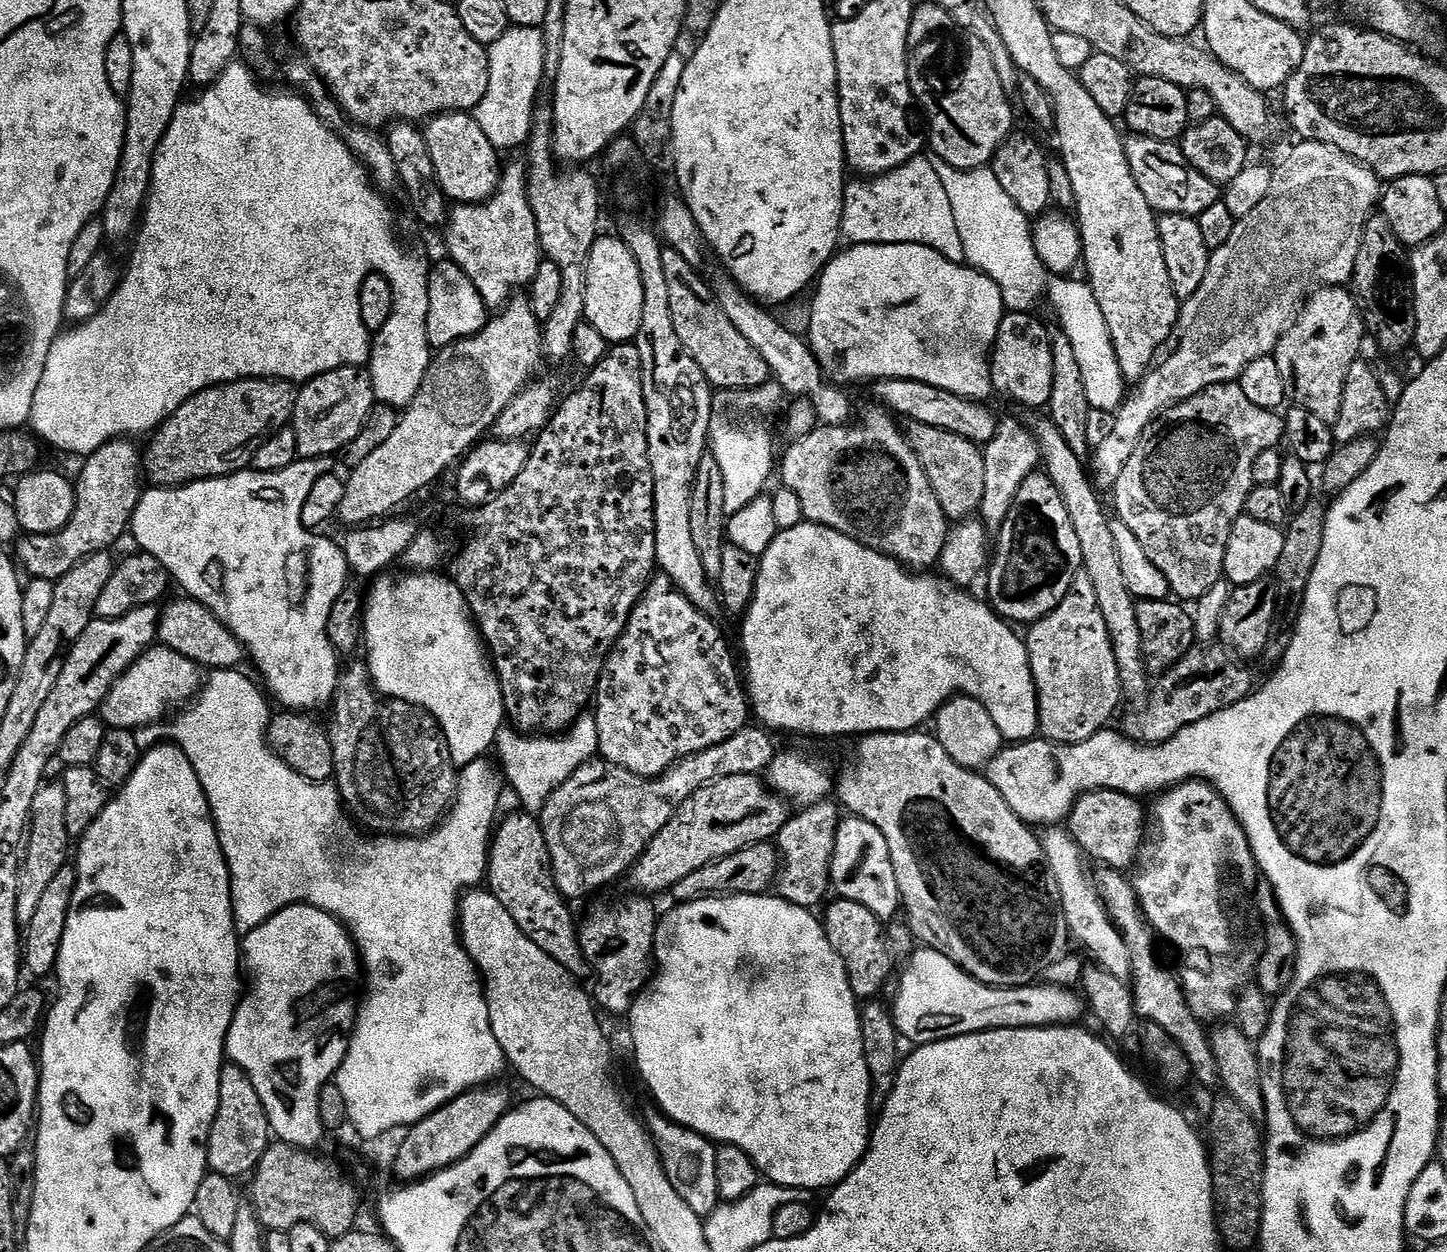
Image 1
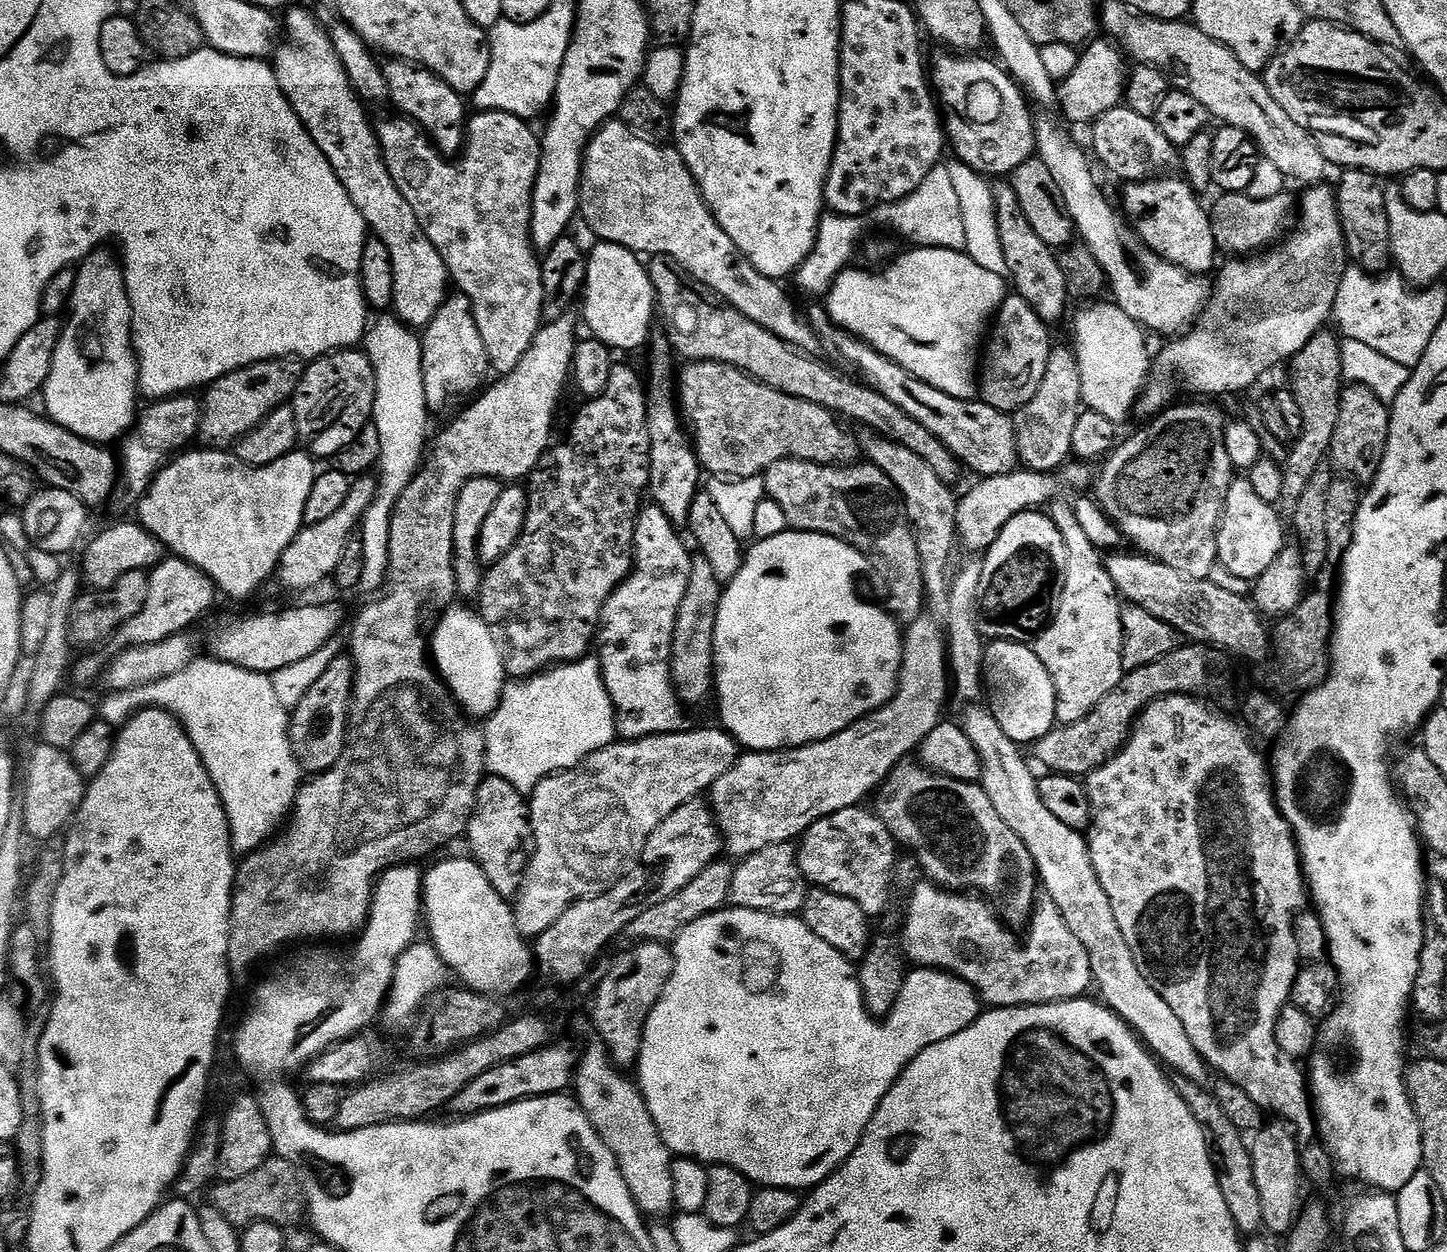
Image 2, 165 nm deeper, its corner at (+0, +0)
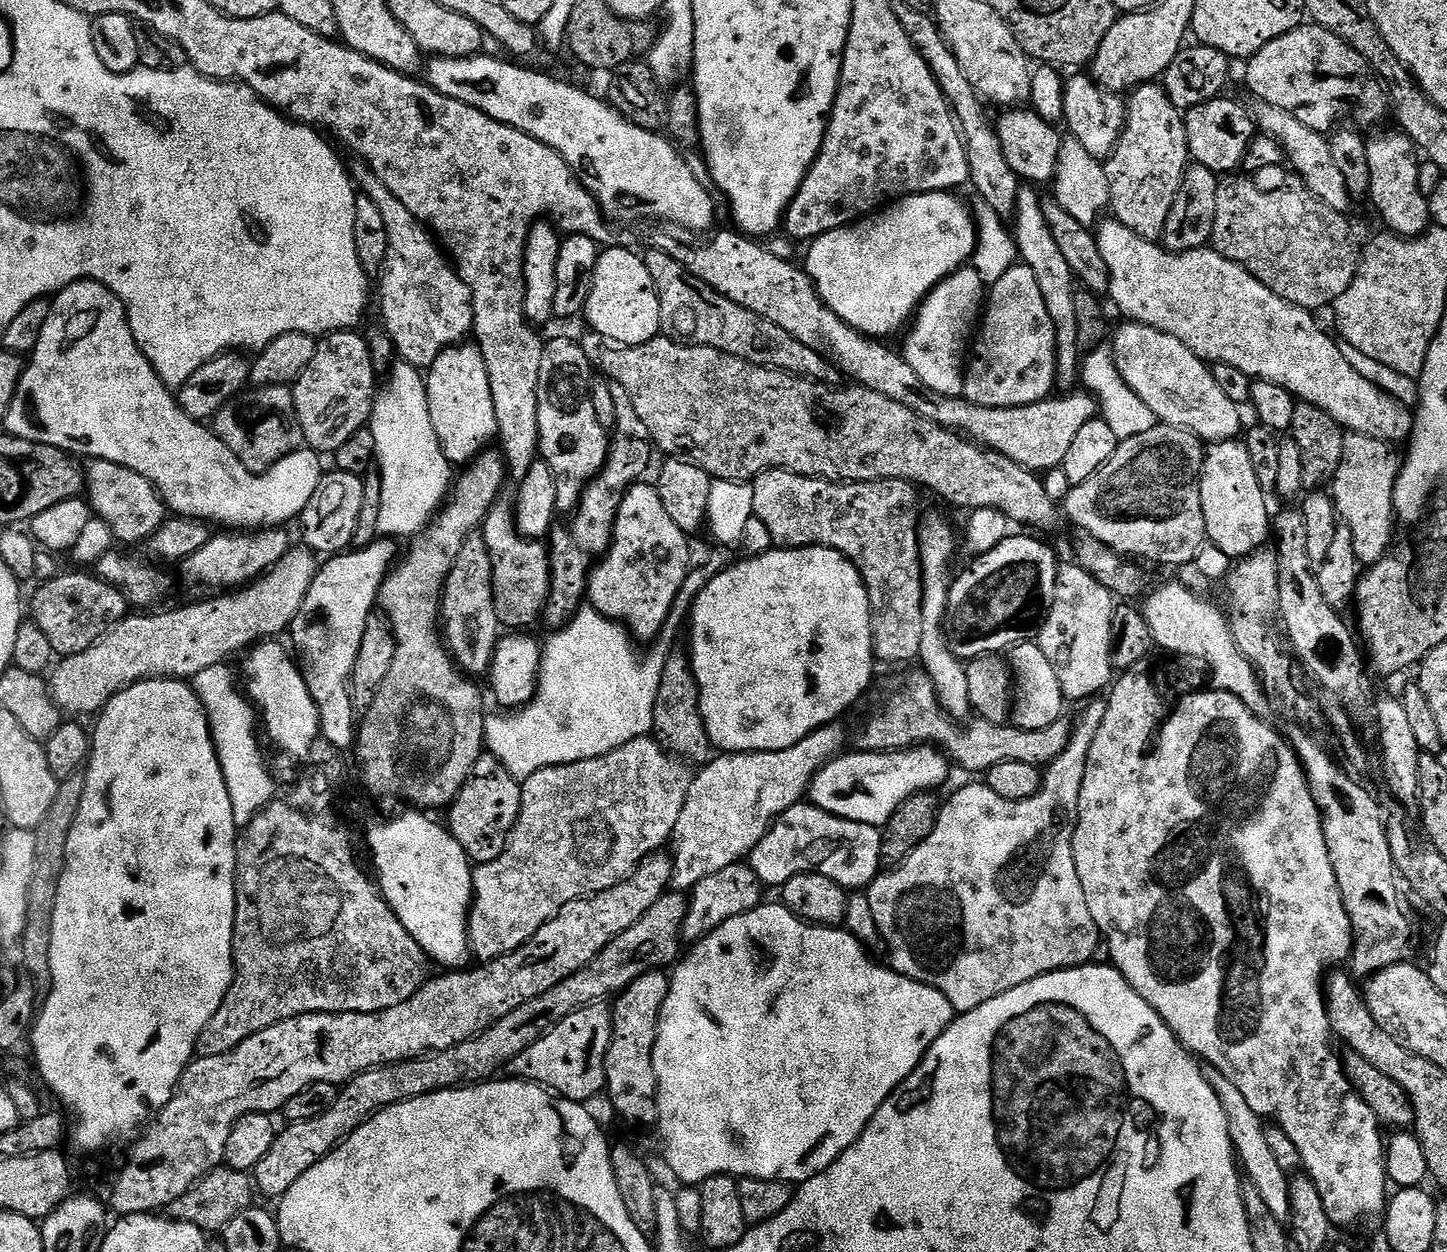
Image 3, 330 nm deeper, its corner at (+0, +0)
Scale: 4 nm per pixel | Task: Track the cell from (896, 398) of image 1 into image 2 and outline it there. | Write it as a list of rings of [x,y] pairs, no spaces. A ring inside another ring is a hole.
[[[616,118],[603,124],[584,149],[578,216],[588,223],[597,241],[629,248],[648,258],[668,256],[715,296],[734,306],[738,314],[758,322],[762,330],[770,330],[774,338],[782,338],[799,352],[821,351],[820,337],[811,323],[800,317],[781,285],[763,276],[734,246],[730,234],[718,226],[696,179],[675,147],[645,142]]]

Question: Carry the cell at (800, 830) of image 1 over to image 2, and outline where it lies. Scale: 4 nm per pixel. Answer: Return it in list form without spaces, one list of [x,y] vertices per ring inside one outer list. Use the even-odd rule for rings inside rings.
[[[791,843],[771,844],[743,857],[734,867],[729,901],[737,908],[772,912],[775,916],[791,916],[804,907],[810,885],[796,865],[796,848]]]

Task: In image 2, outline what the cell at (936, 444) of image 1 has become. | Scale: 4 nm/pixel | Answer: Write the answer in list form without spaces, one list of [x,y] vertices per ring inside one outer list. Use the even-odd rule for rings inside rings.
[[[653,256],[647,261],[646,267],[656,291],[659,315],[664,315],[664,320],[668,323],[666,332],[670,343],[679,355],[681,352],[685,356],[685,361],[713,360],[729,364],[782,394],[821,404],[845,421],[865,424],[883,439],[893,440],[895,444],[914,450],[914,454],[926,461],[944,484],[956,486],[959,482],[960,472],[962,473],[959,458],[946,450],[946,446],[942,446],[942,442],[938,442],[938,438],[930,434],[930,430],[926,430],[922,422],[914,422],[914,418],[910,418],[906,410],[894,406],[894,402],[890,402],[886,394],[878,394],[878,390],[857,379],[839,376],[834,369],[827,368],[822,361],[816,360],[820,358],[815,355],[799,352],[794,346],[782,342],[782,338],[774,338],[770,330],[762,330],[758,322],[750,322],[750,318],[738,314],[734,306],[727,304],[721,296],[715,296],[670,257]]]

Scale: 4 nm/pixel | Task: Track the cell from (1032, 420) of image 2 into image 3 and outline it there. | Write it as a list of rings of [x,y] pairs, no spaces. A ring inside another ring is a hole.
[[[1022,186],[1018,190],[1018,206],[1014,217],[1014,235],[1016,251],[1019,259],[1030,270],[1034,270],[1034,278],[1038,278],[1038,290],[1042,290],[1042,302],[1046,302],[1046,310],[1050,310],[1050,322],[1054,322],[1056,331],[1056,382],[1060,390],[1072,390],[1077,387],[1078,377],[1082,372],[1082,353],[1078,348],[1078,323],[1074,312],[1074,298],[1078,289],[1077,281],[1072,275],[1062,250],[1058,250],[1058,242],[1054,242],[1054,234],[1050,234],[1050,226],[1046,226],[1046,214],[1042,214],[1041,193],[1032,186]]]

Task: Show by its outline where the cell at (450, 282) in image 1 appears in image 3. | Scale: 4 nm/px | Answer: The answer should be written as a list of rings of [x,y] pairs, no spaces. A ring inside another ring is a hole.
[[[465,342],[442,350],[438,358],[426,369],[426,383],[430,406],[430,422],[434,422],[434,434],[442,446],[442,454],[449,465],[467,466],[497,439],[494,412],[494,394],[490,394],[490,374],[486,374],[486,362],[475,343]]]

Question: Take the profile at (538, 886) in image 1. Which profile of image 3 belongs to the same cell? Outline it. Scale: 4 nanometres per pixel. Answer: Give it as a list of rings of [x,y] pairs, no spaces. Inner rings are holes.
[[[485,754],[478,758],[472,777],[464,783],[456,800],[446,812],[448,831],[452,833],[458,846],[462,846],[473,865],[489,864],[503,854],[508,845],[508,836],[518,822],[522,804],[521,787],[521,781],[510,775],[496,756]]]

